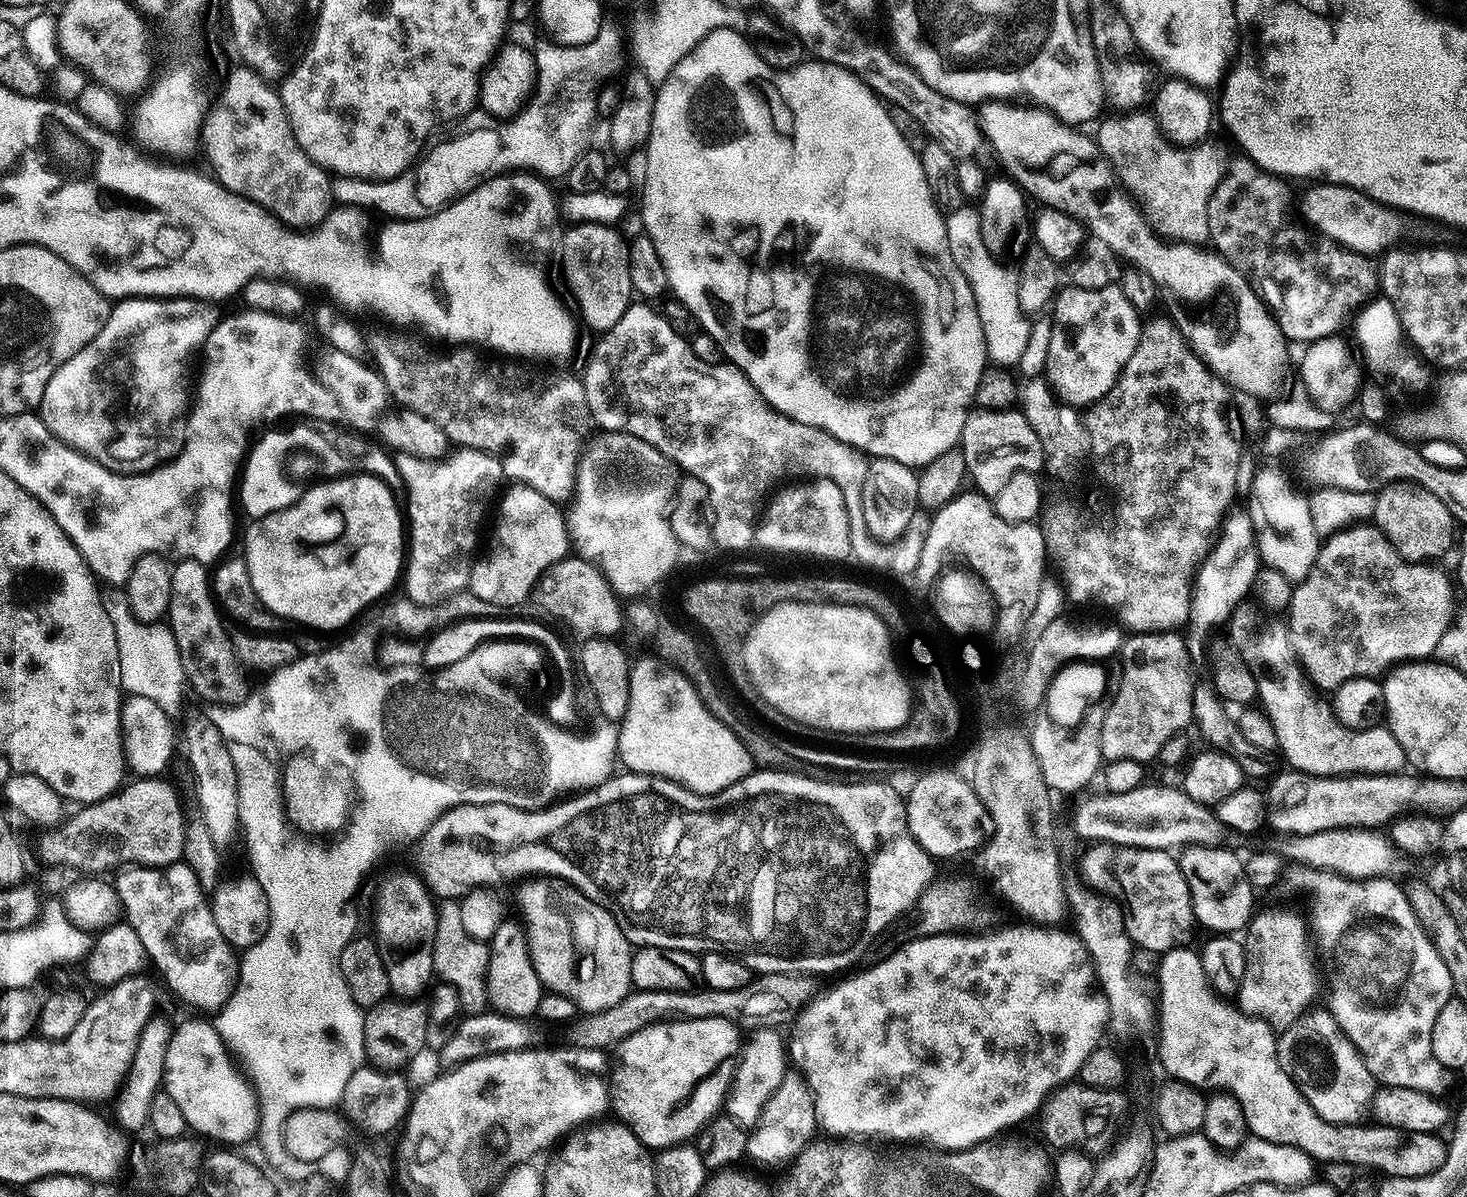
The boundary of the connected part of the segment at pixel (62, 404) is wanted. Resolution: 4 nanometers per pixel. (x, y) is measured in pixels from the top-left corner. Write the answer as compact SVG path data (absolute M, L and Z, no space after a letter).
M124 298L111 305L106 322L102 330L98 330L96 337L89 342L74 358L70 358L56 371L54 378L46 386L42 396L42 402L38 409L38 415L44 421L44 425L55 434L62 442L77 448L83 456L89 456L102 466L106 466L111 472L123 472L125 474L139 474L150 472L153 468L172 459L180 451L186 435L186 417L190 411L190 384L188 379L193 379L194 364L192 368L192 355L203 349L210 330L214 328L218 319L217 305L206 300L194 300L191 298Z

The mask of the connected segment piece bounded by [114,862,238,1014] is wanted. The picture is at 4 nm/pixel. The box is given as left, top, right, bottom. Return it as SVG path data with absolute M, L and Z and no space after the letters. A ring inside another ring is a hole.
M186 863L167 868L124 866L114 887L123 919L138 934L144 955L160 971L170 991L185 996L192 1004L215 1013L232 996L238 975L238 956L222 938L206 894Z

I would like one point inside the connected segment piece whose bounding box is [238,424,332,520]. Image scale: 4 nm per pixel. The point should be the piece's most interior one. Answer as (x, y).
(263, 487)

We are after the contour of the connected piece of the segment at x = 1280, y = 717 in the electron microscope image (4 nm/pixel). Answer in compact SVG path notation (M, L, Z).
M1281 619L1270 623L1268 628L1244 628L1240 634L1244 642L1236 650L1256 673L1259 707L1270 726L1274 726L1276 747L1279 755L1288 759L1289 769L1311 776L1387 776L1401 771L1404 751L1388 727L1355 732L1336 721L1331 703L1317 695L1308 683L1288 639L1288 627Z

